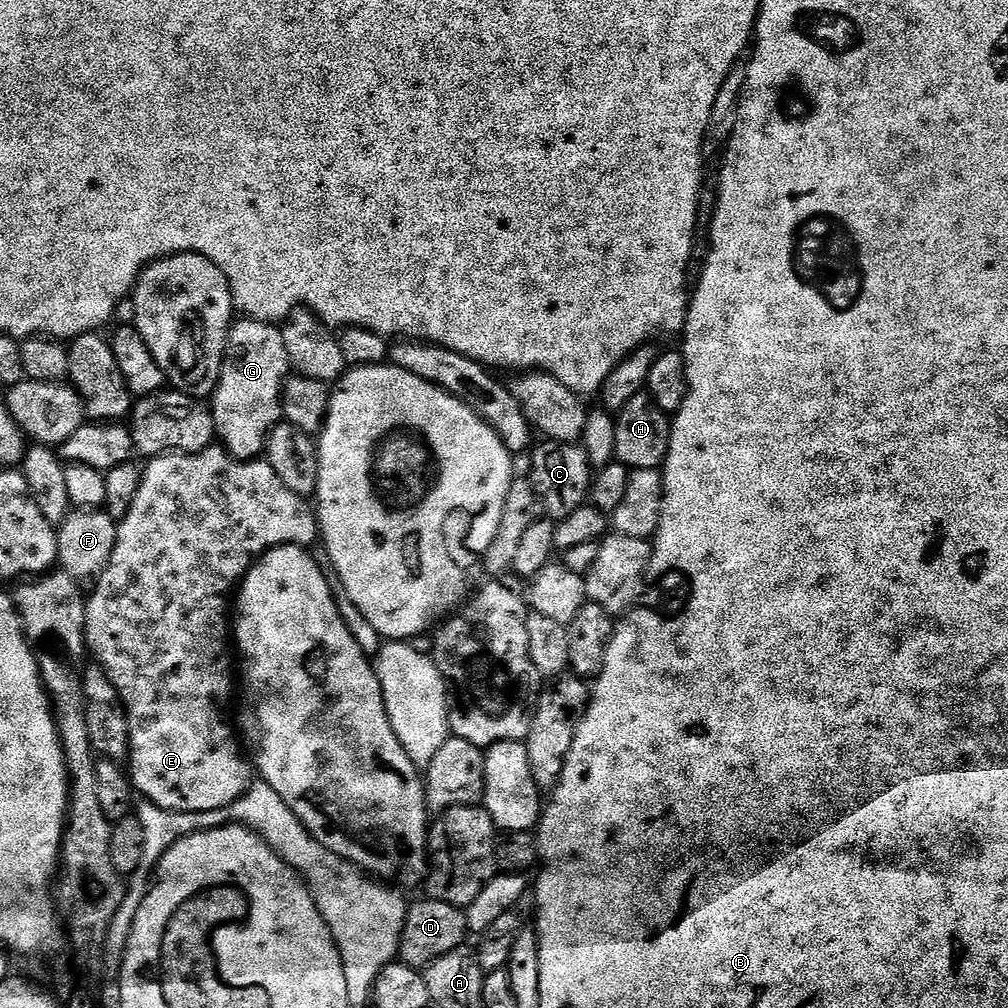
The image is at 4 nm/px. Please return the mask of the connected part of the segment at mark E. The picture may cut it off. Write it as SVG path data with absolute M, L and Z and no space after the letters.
M213 446L195 456L169 454L153 456L143 465L138 494L128 508L126 518L116 525L116 545L114 554L110 554L110 562L104 567L95 581L96 589L87 597L86 606L86 638L87 651L96 655L95 663L104 669L105 674L114 682L120 695L120 701L130 722L128 731L128 760L133 789L147 803L157 804L167 812L213 812L232 805L242 798L254 783L254 768L242 747L242 740L236 737L236 728L232 725L232 691L237 691L238 676L232 673L228 659L234 656L234 628L230 623L230 613L234 608L234 593L239 589L243 578L260 559L261 555L283 544L297 544L300 548L311 549L320 536L320 525L313 505L294 490L290 490L274 474L272 467L263 459L238 460L225 452L223 447Z

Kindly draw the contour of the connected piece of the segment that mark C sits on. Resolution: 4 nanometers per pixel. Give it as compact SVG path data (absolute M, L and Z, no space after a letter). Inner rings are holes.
M553 440L540 442L535 445L531 456L532 484L528 480L513 479L506 494L506 506L502 506L498 534L494 534L494 542L490 542L490 550L486 550L484 555L482 568L487 575L489 572L489 577L500 578L505 575L503 572L512 572L512 563L522 538L526 530L534 526L534 522L545 519L546 513L555 521L570 518L574 510L586 503L592 491L594 469L588 461L587 450L579 443L559 444ZM544 508L548 512L544 512Z

